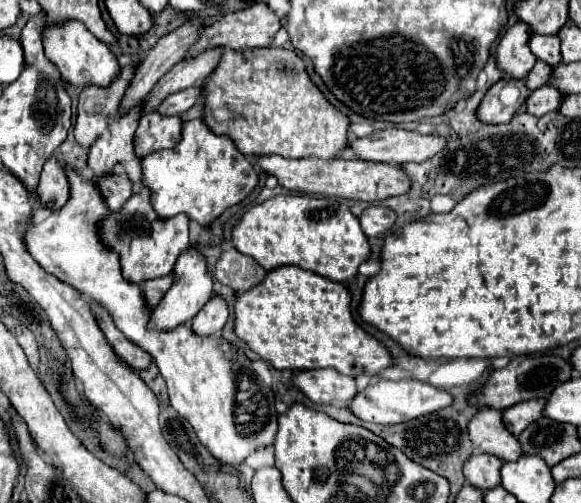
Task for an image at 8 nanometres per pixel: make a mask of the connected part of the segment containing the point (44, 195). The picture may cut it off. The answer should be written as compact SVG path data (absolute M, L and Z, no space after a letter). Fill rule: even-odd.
M51 157L41 171L37 197L51 211L59 211L69 199L69 183L67 183L61 163L55 157Z

